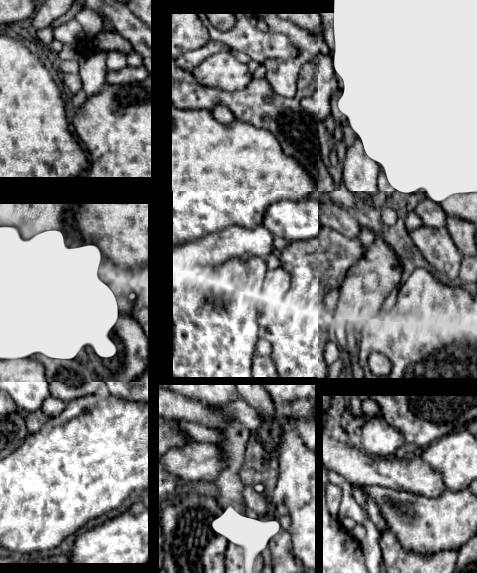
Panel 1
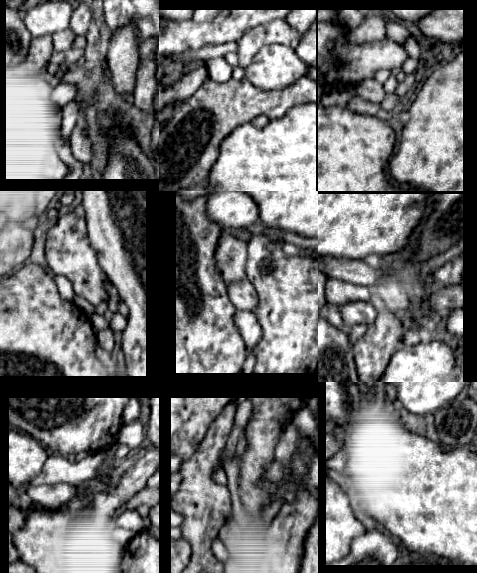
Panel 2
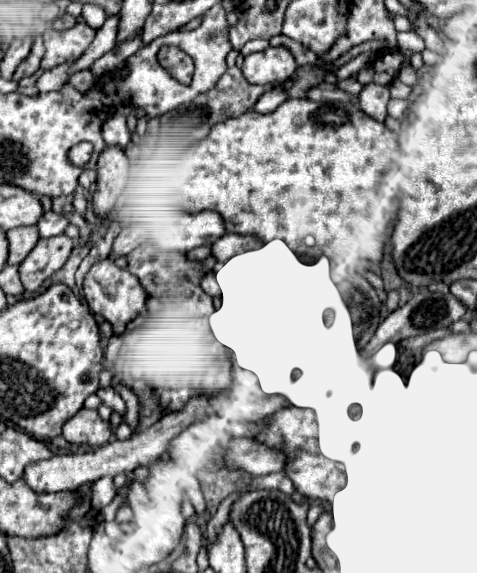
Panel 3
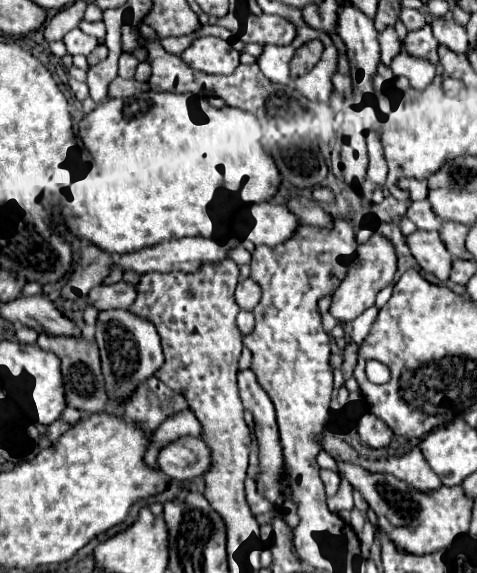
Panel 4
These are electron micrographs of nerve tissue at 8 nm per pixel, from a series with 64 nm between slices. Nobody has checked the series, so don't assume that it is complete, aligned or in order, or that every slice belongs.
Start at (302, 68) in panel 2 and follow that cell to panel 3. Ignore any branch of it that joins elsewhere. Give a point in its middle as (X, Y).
(274, 65)

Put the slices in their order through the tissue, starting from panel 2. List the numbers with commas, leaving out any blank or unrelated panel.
2, 4, 1, 3

